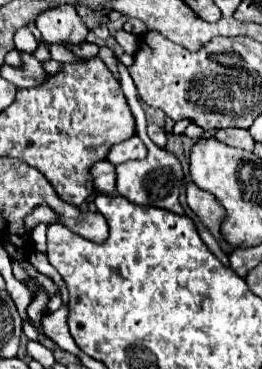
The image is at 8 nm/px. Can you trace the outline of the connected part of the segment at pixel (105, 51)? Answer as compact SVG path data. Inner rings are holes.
M104 46L99 49L98 55L105 62L109 70L114 74L115 78L120 82L119 72L113 51L110 48Z

